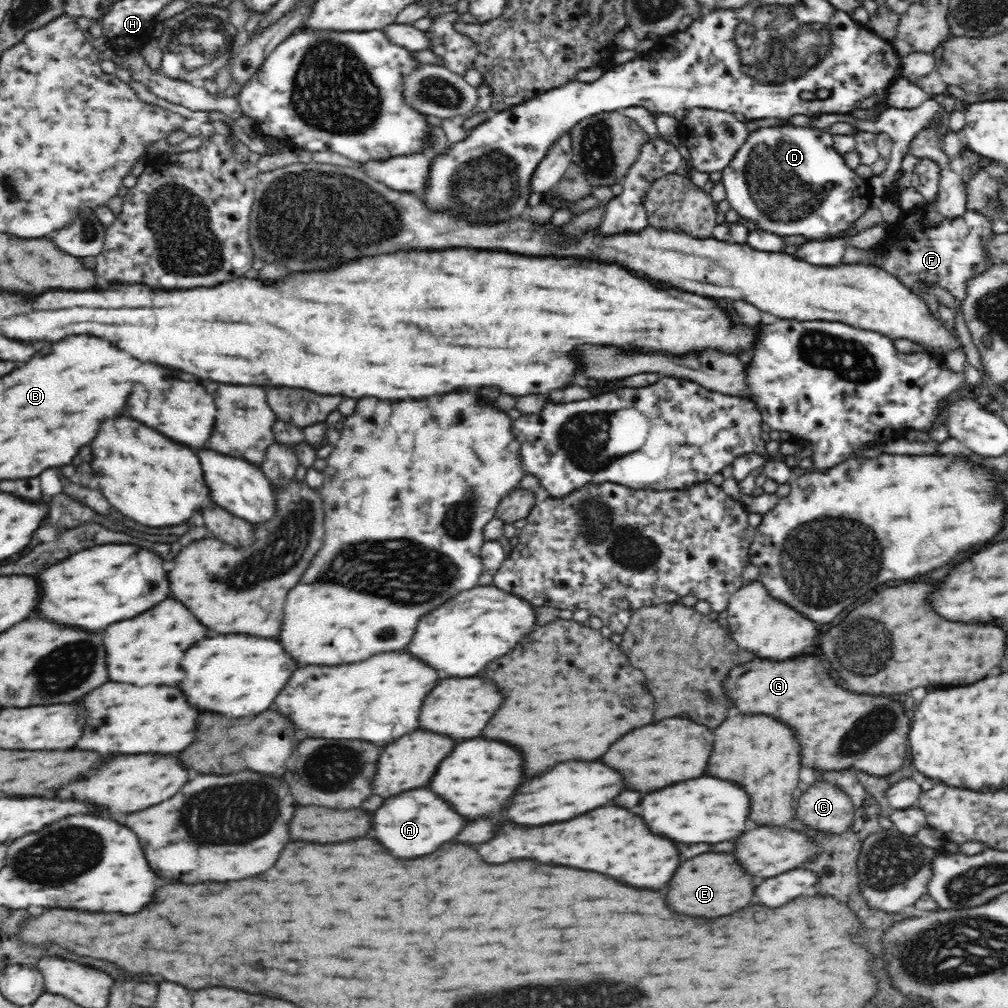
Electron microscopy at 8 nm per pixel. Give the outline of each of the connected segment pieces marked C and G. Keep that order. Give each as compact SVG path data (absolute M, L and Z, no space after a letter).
M816 779L798 802L798 818L811 828L840 835L852 827L852 799L838 785Z
M798 656L798 658L788 660L788 662L756 662L756 660L751 660L750 662L742 663L741 665L734 666L732 670L728 672L726 688L728 688L728 692L730 692L727 700L736 702L742 712L770 714L770 716L774 716L774 718L778 718L778 720L788 722L790 726L794 726L794 730L798 732L800 744L804 746L804 748L802 748L802 762L804 762L804 766L830 768L830 770L844 770L854 767L857 771L865 772L870 776L887 777L889 774L902 768L904 758L906 758L906 754L908 754L908 726L910 726L910 718L906 716L904 706L902 706L898 700L892 700L892 698L886 698L886 696L868 696L868 694L856 694L856 692L844 690L842 686L838 686L838 684L834 682L834 678L828 674L828 670L826 670L826 666L822 664L822 660L816 658L816 656Z

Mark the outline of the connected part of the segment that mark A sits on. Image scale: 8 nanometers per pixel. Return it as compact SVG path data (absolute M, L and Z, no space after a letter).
M428 788L388 798L374 816L374 832L378 834L378 840L398 858L420 858L420 854L432 854L436 846L456 838L460 826L464 826L464 816L456 814L448 802L440 802L440 798L436 798Z

